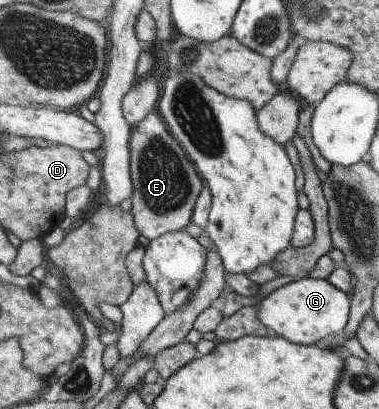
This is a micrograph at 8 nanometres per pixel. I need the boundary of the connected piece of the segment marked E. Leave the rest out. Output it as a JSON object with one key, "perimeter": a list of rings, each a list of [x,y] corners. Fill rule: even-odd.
{"perimeter":[[[158,109],[152,112],[140,125],[133,128],[131,133],[131,172],[133,175],[134,189],[132,212],[135,217],[136,227],[141,235],[152,240],[162,237],[165,233],[183,230],[194,213],[194,205],[201,196],[206,183],[196,169],[194,162],[180,142],[169,132],[163,117]]]}

